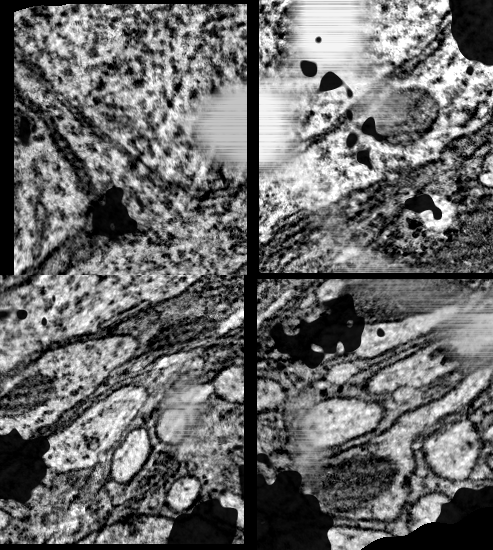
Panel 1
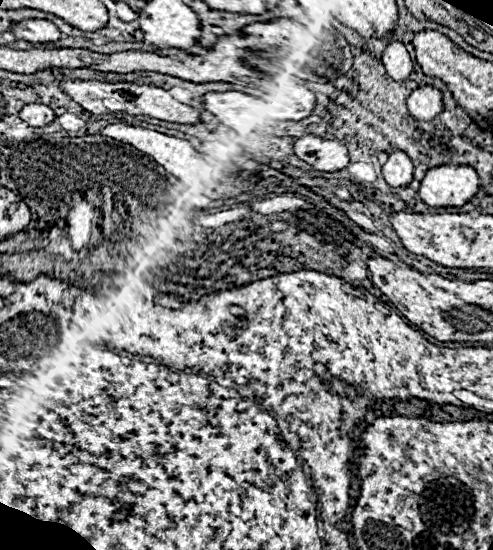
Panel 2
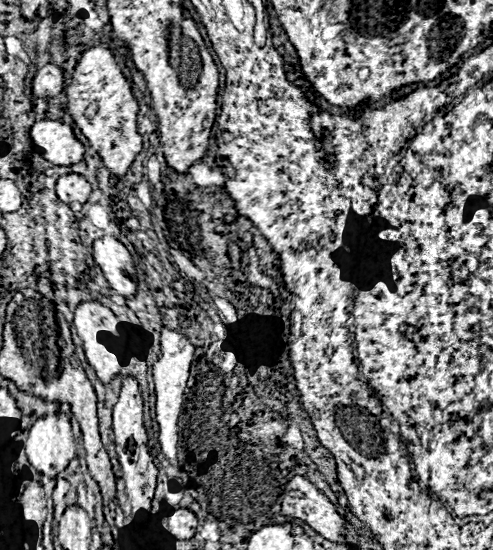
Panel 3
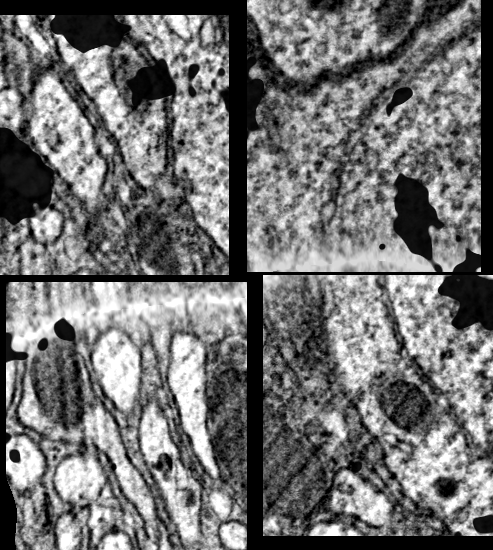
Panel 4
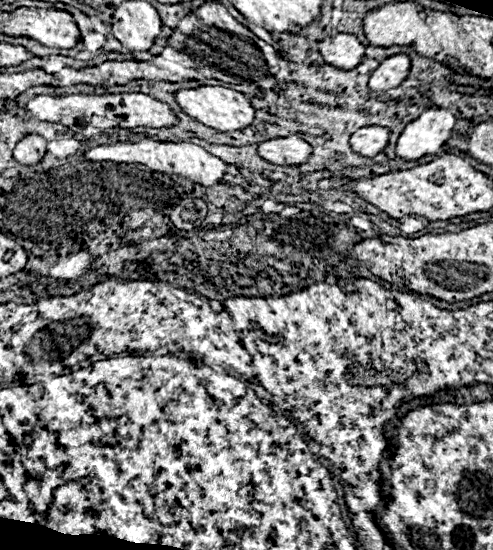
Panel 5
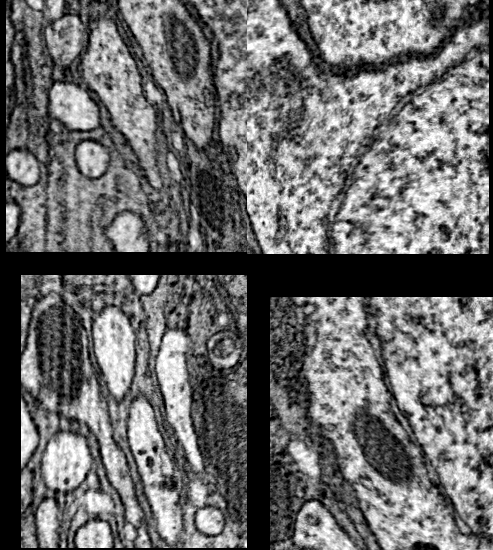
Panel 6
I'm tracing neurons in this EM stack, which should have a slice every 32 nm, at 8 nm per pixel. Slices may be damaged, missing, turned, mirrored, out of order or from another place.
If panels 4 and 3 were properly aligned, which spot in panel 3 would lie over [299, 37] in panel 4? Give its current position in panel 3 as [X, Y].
[341, 63]

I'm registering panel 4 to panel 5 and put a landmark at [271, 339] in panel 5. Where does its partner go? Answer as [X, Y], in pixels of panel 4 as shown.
[273, 233]

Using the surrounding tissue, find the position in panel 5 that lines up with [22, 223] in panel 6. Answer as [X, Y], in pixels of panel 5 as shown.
[334, 69]

